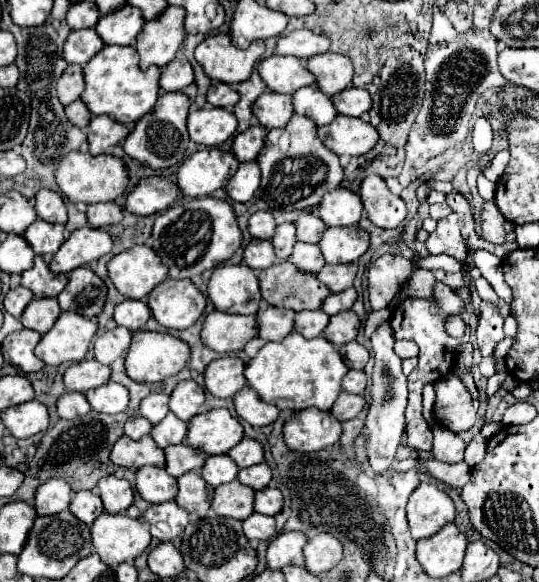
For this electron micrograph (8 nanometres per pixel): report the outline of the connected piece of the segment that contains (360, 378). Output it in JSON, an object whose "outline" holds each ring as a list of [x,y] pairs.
{"outline":[[[349,371],[343,379],[343,391],[347,393],[363,393],[367,387],[367,377],[363,371]]]}

